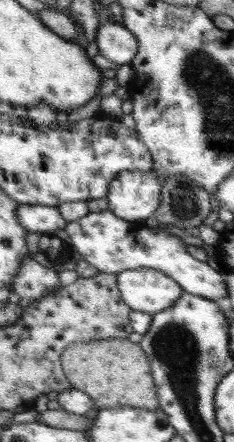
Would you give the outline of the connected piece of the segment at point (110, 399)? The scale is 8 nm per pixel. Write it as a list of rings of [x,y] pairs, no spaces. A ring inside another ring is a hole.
[[[128,338],[80,341],[64,350],[62,363],[72,387],[85,392],[99,410],[120,406],[160,408],[151,362],[145,358],[140,343],[133,343]]]

